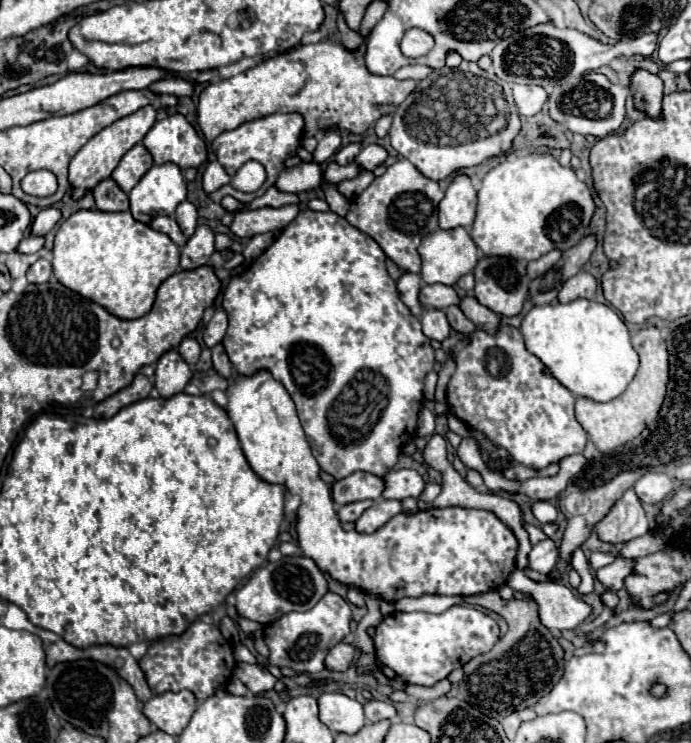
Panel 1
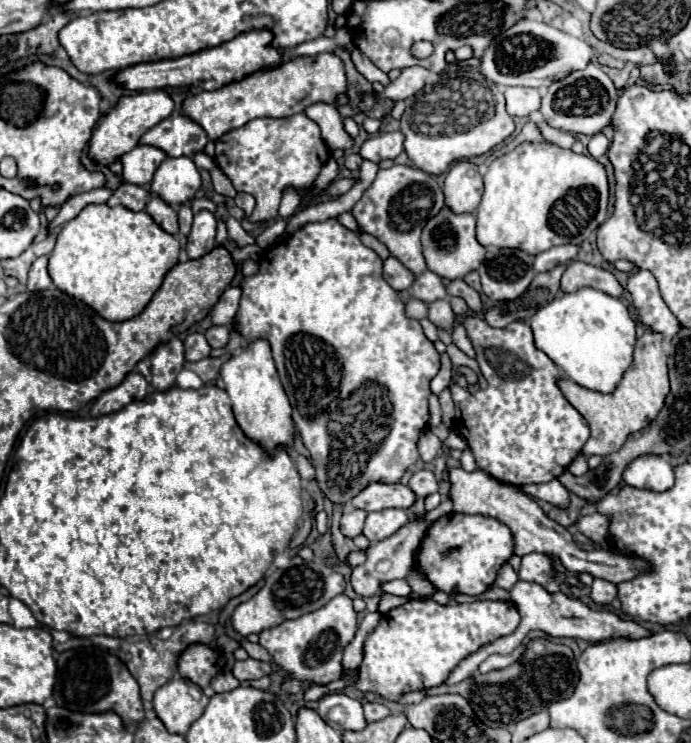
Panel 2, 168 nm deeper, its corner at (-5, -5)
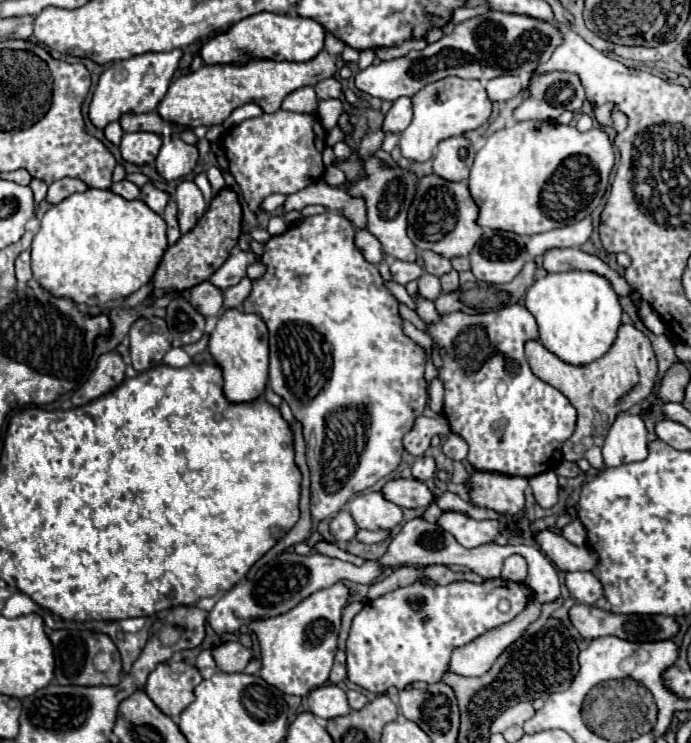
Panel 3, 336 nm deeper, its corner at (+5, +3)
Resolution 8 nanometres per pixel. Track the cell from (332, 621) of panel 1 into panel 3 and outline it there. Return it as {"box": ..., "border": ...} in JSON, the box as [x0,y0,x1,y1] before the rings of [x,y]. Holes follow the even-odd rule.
{"box":[248,582,348,696],"border":[[[338,582],[330,588],[314,592],[286,614],[250,622],[248,628],[258,636],[260,642],[260,678],[264,678],[284,694],[296,696],[306,696],[310,690],[324,686],[332,670],[336,640],[340,632],[340,616],[344,606],[348,604],[348,596],[348,588]]]}

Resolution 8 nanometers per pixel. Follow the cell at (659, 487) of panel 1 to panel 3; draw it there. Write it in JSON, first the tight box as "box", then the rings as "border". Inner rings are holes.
{"box":[602,414,648,468],"border":[[[618,414],[602,448],[608,468],[640,462],[648,456],[648,430],[638,414]]]}

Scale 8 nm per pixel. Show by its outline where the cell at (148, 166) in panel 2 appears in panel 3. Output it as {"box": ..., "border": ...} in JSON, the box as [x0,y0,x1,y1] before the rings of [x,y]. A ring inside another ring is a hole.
{"box":[120,132,162,166],"border":[[[134,132],[122,136],[120,150],[124,162],[134,166],[146,166],[146,164],[154,164],[160,146],[162,146],[162,138],[158,134]]]}

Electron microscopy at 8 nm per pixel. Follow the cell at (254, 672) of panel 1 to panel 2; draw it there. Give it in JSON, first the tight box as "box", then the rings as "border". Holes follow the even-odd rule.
{"box":[232,658,272,682],"border":[[[248,658],[248,660],[236,660],[234,668],[232,668],[232,674],[244,682],[244,680],[256,680],[256,678],[262,678],[266,674],[272,672],[272,666],[268,662],[260,662],[260,660],[254,660],[254,658]]]}

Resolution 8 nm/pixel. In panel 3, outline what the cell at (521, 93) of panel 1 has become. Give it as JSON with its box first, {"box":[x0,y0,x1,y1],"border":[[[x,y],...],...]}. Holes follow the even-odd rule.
{"box":[486,76,524,102],"border":[[[498,76],[498,78],[492,78],[486,82],[486,92],[488,92],[490,100],[494,100],[494,102],[506,102],[506,100],[518,96],[522,88],[524,88],[524,84],[518,76]]]}

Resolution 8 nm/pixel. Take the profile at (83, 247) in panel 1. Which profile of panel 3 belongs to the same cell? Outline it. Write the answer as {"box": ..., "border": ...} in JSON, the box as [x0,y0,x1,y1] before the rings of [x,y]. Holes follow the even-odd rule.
{"box":[32,190,166,306],"border":[[[86,190],[68,196],[44,214],[40,230],[32,240],[32,272],[34,278],[54,296],[72,298],[76,304],[84,306],[104,306],[108,302],[122,302],[132,292],[140,290],[154,276],[164,252],[166,242],[166,222],[162,216],[152,212],[142,200],[124,200],[110,190]]]}

